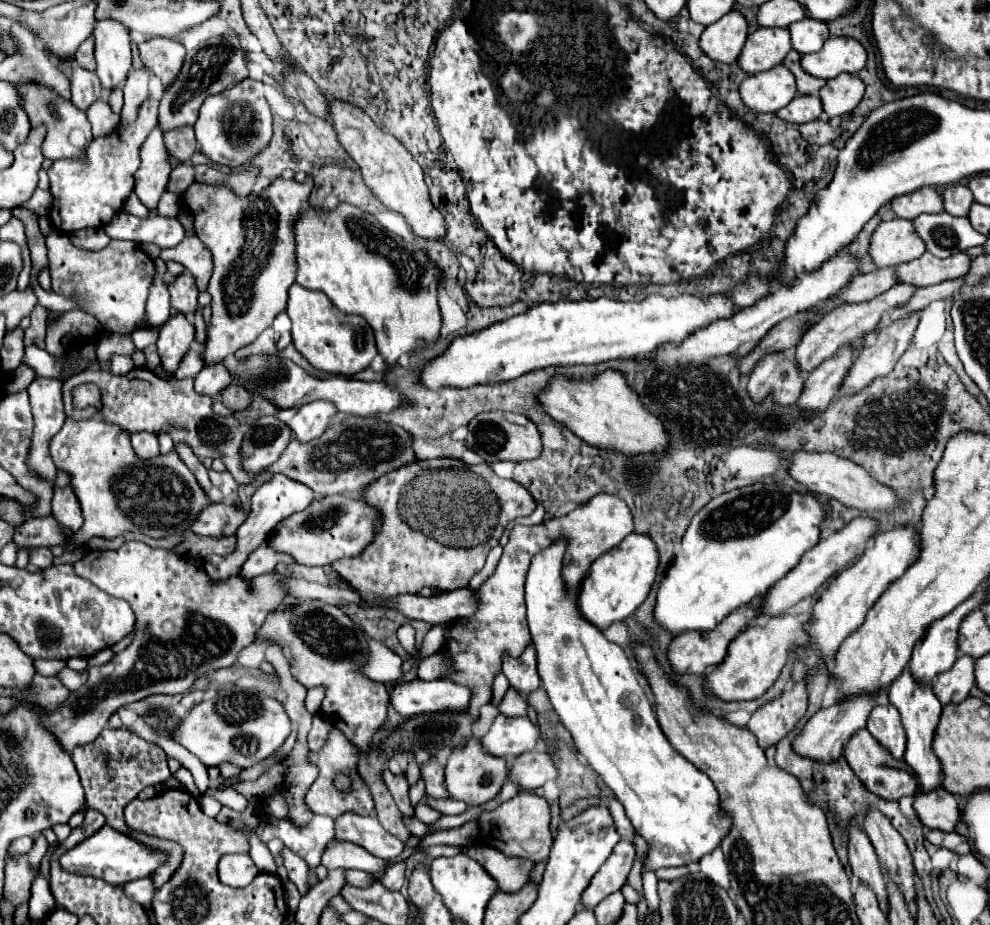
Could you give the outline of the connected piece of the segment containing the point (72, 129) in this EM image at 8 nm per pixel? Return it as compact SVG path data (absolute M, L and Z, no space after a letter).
M18 85L18 89L20 89L22 99L24 99L24 109L30 115L30 123L32 125L40 125L40 123L46 125L46 139L42 143L44 157L52 159L52 161L56 161L56 159L80 159L80 161L84 161L84 153L94 139L84 111L76 109L72 105L72 101L66 101L66 99L58 97L48 87Z

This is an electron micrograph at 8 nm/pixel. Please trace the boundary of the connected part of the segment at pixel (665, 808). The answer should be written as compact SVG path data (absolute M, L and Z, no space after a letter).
M564 541L540 551L526 575L526 607L532 643L538 651L538 675L558 713L562 725L572 733L578 753L590 763L590 767L602 777L602 781L614 791L616 799L624 805L628 819L638 835L648 843L648 869L680 867L700 861L704 855L720 847L722 839L730 833L732 815L722 809L720 795L714 783L692 763L688 763L668 743L660 729L660 723L652 711L652 705L638 683L638 673L620 645L604 639L602 631L582 619L576 609L576 601L564 591L560 579L564 555Z

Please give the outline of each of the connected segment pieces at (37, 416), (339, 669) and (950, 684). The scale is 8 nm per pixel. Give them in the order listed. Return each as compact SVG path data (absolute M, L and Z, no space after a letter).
M36 377L28 387L32 415L34 415L34 435L32 435L32 449L28 455L28 463L46 479L52 479L56 473L56 467L48 453L50 439L62 429L66 421L60 389L62 383L58 379L44 379L44 377Z
M302 601L302 603L296 603L296 605L288 605L284 609L274 609L274 611L268 613L266 621L260 625L260 629L256 633L256 643L278 643L278 645L282 645L288 653L292 677L298 683L302 683L306 689L324 687L326 697L320 705L322 717L332 719L330 723L336 729L340 729L348 737L348 741L352 741L362 751L368 751L372 735L376 733L376 729L382 725L382 721L386 717L388 691L386 691L384 683L376 683L360 671L368 661L370 647L368 647L364 631L352 621L350 615L346 615L346 611L342 607L330 605L330 603L324 603L324 601Z
M960 655L954 663L954 667L946 673L940 673L932 681L932 689L936 697L942 701L942 705L958 705L964 701L974 687L974 663L972 657Z

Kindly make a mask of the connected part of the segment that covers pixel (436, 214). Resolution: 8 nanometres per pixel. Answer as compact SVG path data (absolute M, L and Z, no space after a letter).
M328 99L328 117L338 135L338 141L358 163L364 183L382 201L382 205L404 215L414 235L428 241L442 241L446 237L444 215L430 203L422 167L404 149L404 145L400 145L400 141L396 141L396 137L392 137L390 133L384 133L366 113L362 113L358 105L350 105L348 101Z

